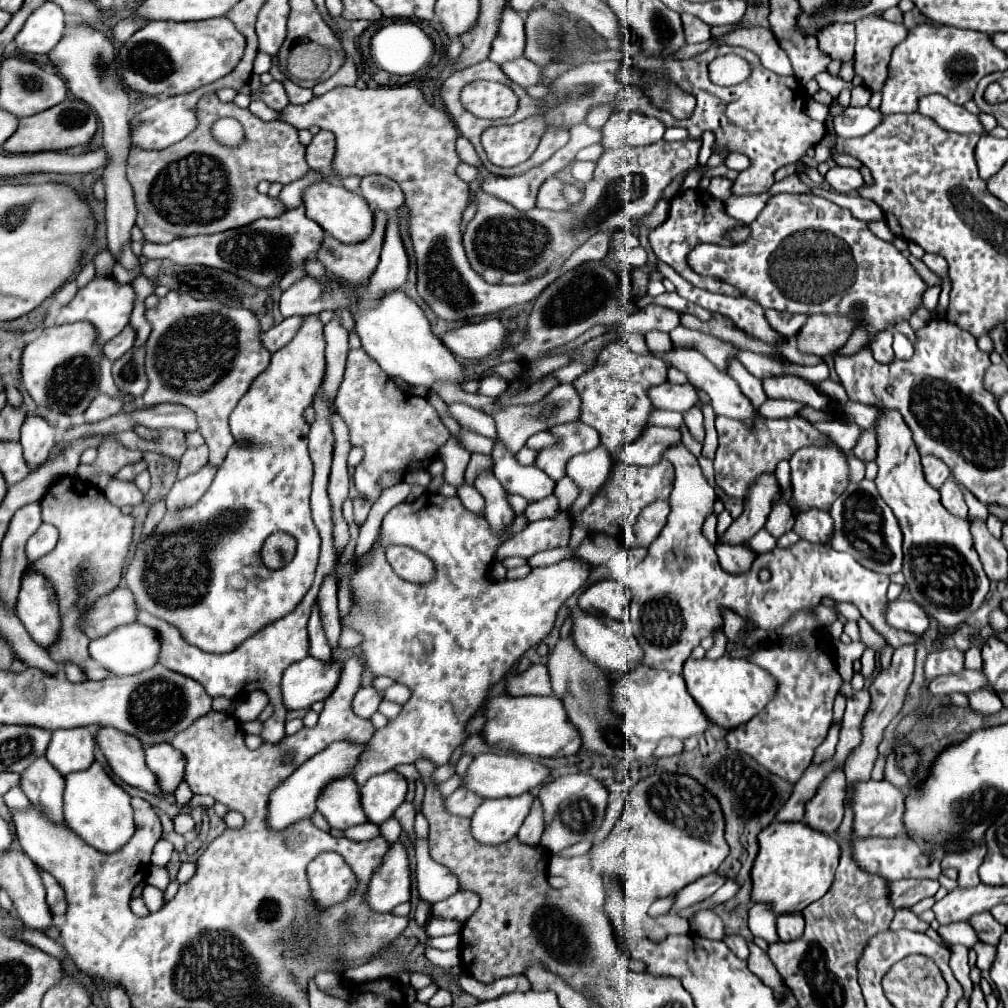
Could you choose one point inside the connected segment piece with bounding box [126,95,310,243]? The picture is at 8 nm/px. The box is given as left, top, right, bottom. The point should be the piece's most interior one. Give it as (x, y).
(198, 185)

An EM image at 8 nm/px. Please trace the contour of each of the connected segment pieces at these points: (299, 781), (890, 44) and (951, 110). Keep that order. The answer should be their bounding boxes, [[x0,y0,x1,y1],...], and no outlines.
[[266,741,364,831],[856,11,906,91],[920,95,986,135]]

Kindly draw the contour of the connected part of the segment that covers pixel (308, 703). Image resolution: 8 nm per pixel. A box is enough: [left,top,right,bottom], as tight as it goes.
[280,657,340,711]

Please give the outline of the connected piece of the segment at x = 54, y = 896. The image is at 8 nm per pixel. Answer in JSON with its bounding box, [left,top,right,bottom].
[38,869,68,917]

